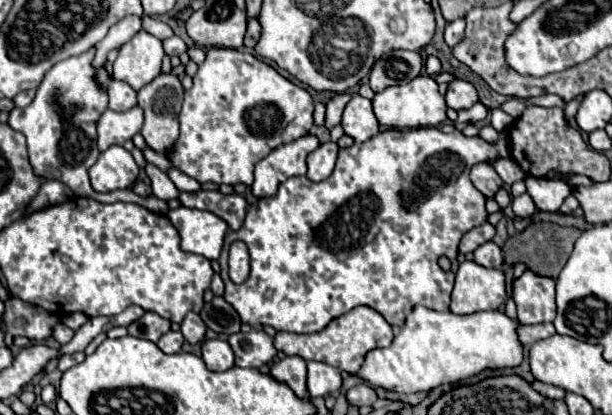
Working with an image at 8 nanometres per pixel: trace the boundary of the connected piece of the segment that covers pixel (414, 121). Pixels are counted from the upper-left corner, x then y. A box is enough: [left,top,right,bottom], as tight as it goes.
[372,75,446,129]

